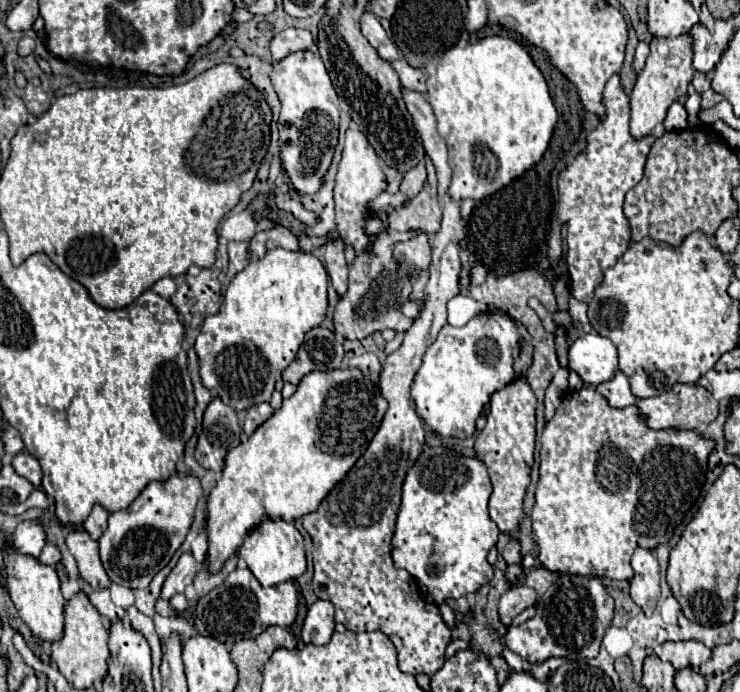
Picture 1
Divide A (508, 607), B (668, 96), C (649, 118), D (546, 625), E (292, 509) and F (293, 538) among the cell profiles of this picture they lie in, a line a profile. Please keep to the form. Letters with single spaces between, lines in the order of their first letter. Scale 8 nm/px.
A
B C
D
E
F

